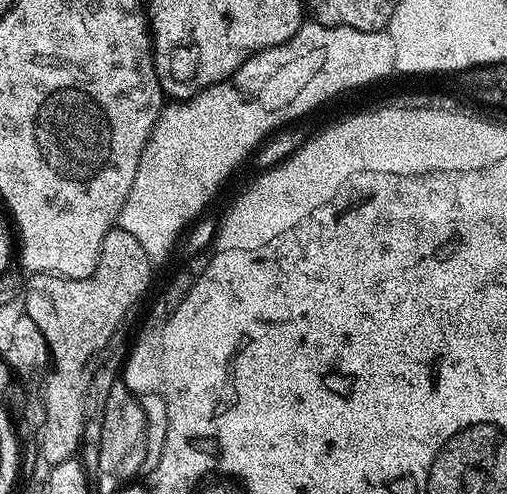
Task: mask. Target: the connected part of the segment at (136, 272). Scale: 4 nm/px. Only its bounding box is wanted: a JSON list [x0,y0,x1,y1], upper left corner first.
[25,227,151,466]

